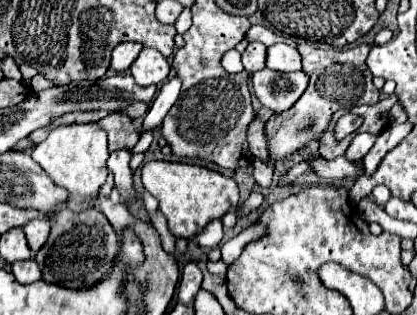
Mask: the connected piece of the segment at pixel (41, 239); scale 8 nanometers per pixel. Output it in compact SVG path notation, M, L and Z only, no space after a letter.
M37 218L37 220L31 220L23 230L25 230L27 244L29 244L31 252L37 252L47 242L47 236L49 236L49 230L51 230L51 222L45 220L45 218Z

